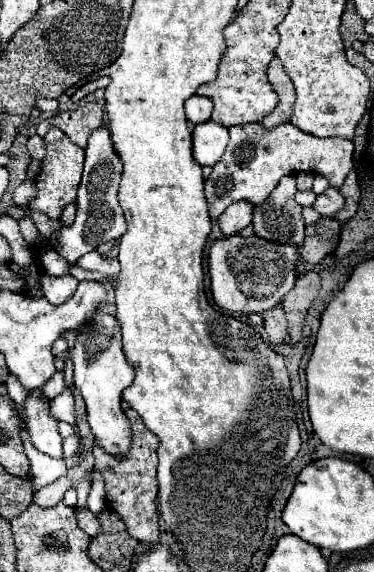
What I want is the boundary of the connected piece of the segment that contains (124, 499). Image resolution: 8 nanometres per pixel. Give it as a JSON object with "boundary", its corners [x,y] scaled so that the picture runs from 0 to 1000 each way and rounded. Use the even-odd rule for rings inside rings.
{"boundary":[[[350,713],[334,717],[340,734],[350,738],[350,783],[334,794],[334,804],[313,804],[307,797],[291,797],[286,790],[270,790],[270,783],[249,780],[254,797],[254,818],[281,836],[281,857],[286,857],[286,885],[324,902],[324,909],[340,920],[340,930],[388,951],[420,951],[425,944],[425,913],[420,913],[420,780],[425,769],[356,720]]]}

